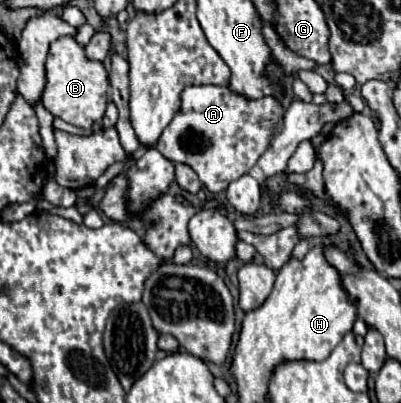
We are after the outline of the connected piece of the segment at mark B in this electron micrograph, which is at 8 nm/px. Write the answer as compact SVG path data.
M63 36L51 44L47 56L47 86L41 96L43 106L57 118L79 126L79 128L93 128L101 122L107 102L109 102L109 78L101 62L87 60L85 50L81 44L75 42L71 36Z

